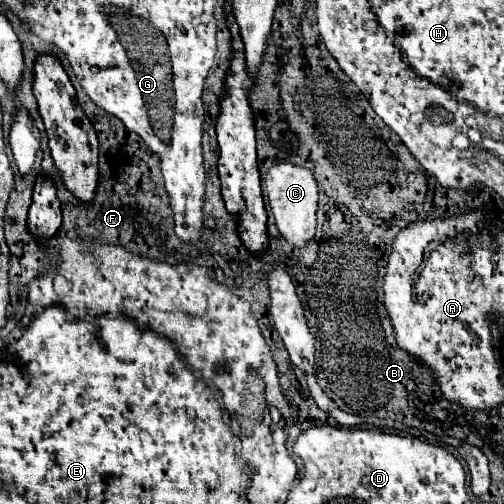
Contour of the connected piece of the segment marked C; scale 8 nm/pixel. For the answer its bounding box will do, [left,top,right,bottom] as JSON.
[265,163,317,249]

